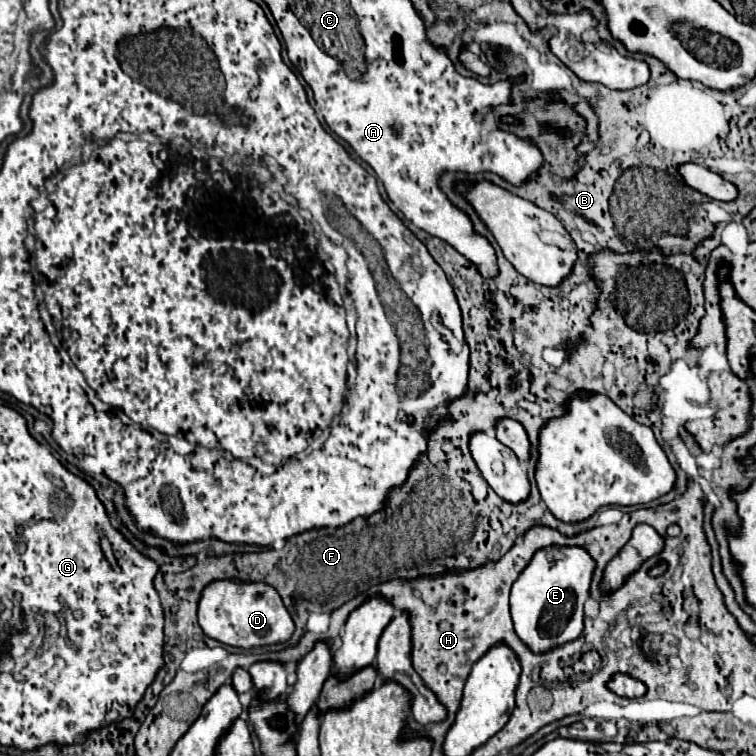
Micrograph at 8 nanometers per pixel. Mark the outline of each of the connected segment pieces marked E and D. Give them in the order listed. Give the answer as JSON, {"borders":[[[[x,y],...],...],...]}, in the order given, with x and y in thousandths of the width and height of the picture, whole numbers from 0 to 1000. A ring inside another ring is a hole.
{"borders":[[[[724,722],[705,733],[676,778],[676,817],[684,841],[705,862],[761,847],[771,833],[771,802],[779,791],[787,741],[771,722]]],[[[321,767],[276,770],[266,783],[261,817],[263,828],[276,844],[316,857],[369,852],[382,847],[382,841],[390,833],[390,825],[372,796],[372,788],[361,775],[351,770],[321,770]]]]}

